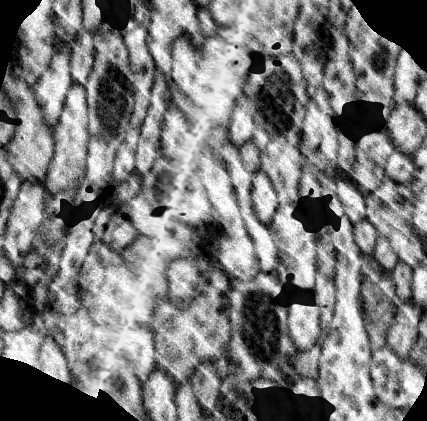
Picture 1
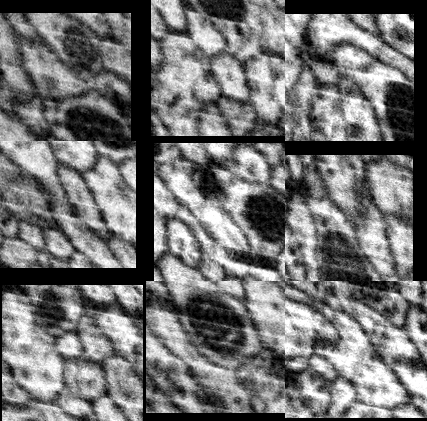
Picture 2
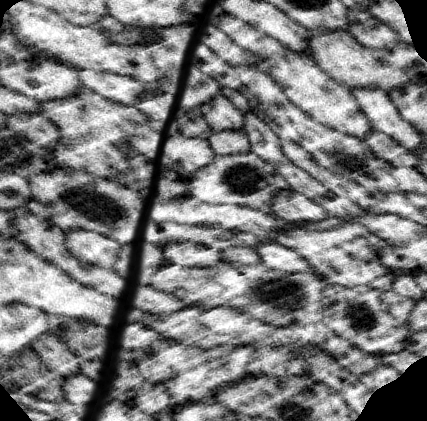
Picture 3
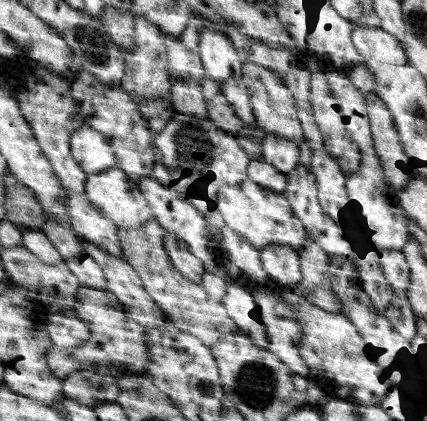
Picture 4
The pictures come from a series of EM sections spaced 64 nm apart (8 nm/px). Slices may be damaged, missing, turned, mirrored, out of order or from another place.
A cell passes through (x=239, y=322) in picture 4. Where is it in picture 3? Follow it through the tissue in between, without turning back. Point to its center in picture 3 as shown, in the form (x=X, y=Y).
(x=278, y=256)

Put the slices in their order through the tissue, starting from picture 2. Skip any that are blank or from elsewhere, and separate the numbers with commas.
2, 1, 3, 4

